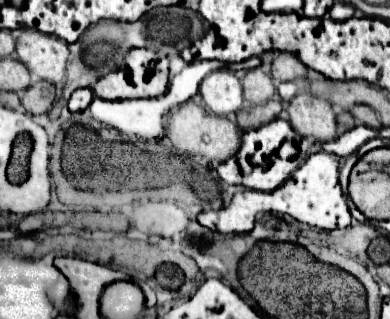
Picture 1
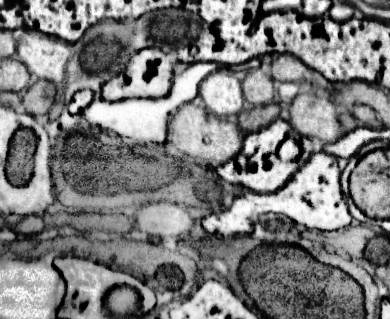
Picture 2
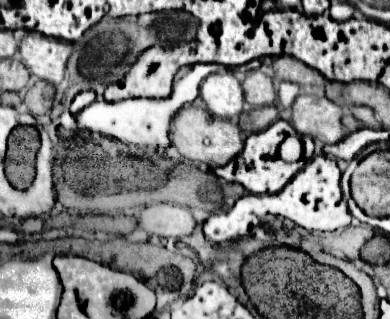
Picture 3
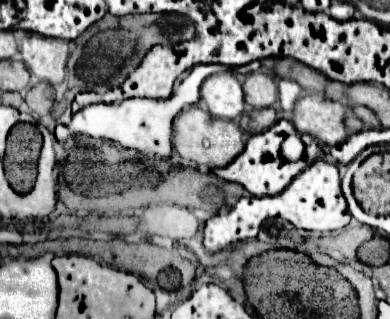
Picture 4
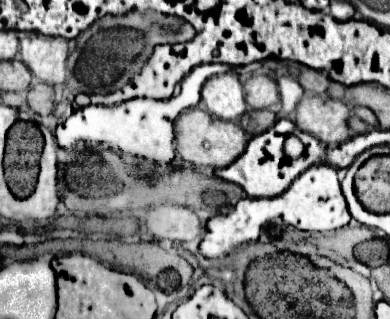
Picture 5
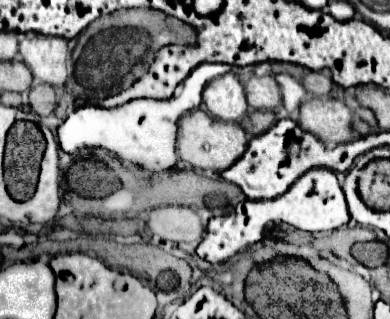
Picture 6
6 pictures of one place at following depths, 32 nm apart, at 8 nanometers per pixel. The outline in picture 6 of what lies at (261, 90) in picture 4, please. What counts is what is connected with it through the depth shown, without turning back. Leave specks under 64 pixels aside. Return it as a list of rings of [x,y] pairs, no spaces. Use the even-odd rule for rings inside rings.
[[[252,76],[246,82],[244,92],[246,92],[246,100],[250,108],[254,110],[270,110],[282,102],[278,84],[270,76]]]

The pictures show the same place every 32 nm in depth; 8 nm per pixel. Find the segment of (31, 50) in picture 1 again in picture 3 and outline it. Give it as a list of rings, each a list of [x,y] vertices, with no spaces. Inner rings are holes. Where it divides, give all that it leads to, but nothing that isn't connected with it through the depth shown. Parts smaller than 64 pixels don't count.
[[[26,32],[18,44],[20,62],[30,74],[50,84],[60,84],[64,78],[66,62],[72,54],[72,46],[58,38],[48,38],[40,32]]]

